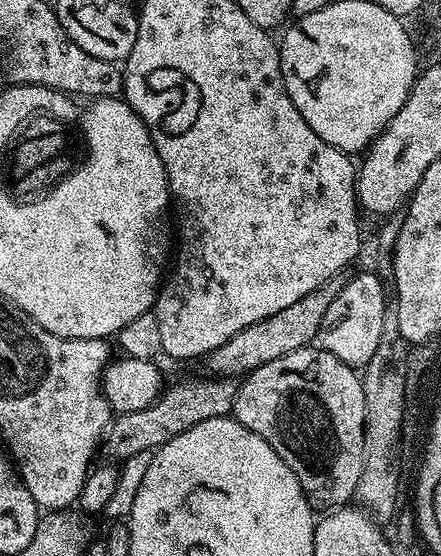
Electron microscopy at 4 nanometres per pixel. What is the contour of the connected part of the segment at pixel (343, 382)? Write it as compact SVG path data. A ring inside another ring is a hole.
M305 345L300 351L292 351L292 355L283 355L280 359L272 359L272 363L264 363L264 367L245 374L243 381L246 382L241 382L238 385L238 394L234 400L232 410L234 420L240 422L244 427L248 427L248 431L260 435L260 439L264 439L264 443L268 443L268 447L272 447L272 451L276 451L276 455L280 455L280 459L284 459L284 463L288 463L288 467L292 467L292 471L296 475L304 495L310 500L311 506L317 507L319 510L322 508L322 511L345 506L349 502L346 500L349 497L351 500L358 492L360 475L364 467L364 415L366 412L364 411L364 387L361 376L351 366L340 363L340 359L336 359L336 355L324 351L321 347Z

